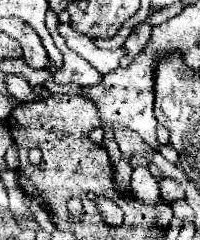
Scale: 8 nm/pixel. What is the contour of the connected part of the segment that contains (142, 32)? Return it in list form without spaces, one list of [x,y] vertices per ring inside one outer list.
[[[144,22],[142,26],[138,26],[138,28],[134,28],[134,32],[128,36],[128,40],[124,42],[124,48],[128,50],[126,52],[126,56],[122,58],[122,64],[130,64],[134,58],[136,58],[136,54],[140,52],[140,48],[148,42],[148,38],[150,38],[150,24],[148,22]]]

